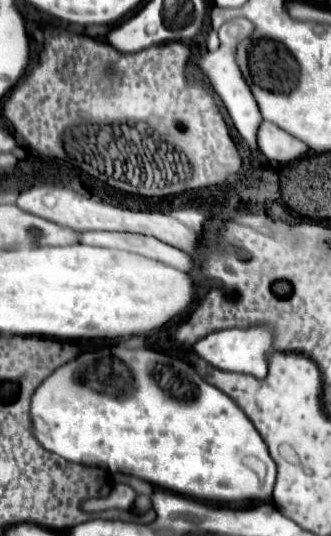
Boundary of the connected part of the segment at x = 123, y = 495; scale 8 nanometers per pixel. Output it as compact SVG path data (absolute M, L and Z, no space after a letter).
M119 483L113 487L113 491L105 497L105 499L91 499L87 501L87 509L89 511L105 511L105 509L129 509L133 505L133 499L137 497L137 493L125 485Z

